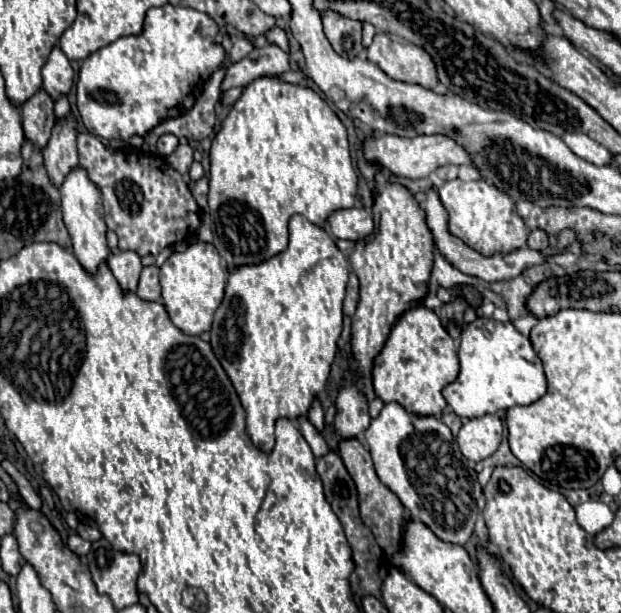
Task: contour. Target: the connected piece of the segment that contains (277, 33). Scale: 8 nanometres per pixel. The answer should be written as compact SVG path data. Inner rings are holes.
M273 26L269 32L267 32L267 40L279 48L283 48L285 52L289 52L289 38L287 38L287 30L281 28L281 26Z

